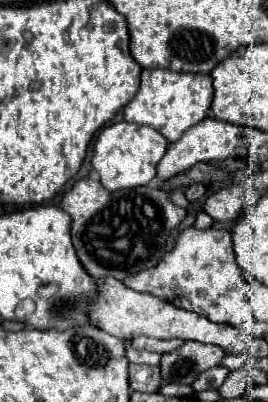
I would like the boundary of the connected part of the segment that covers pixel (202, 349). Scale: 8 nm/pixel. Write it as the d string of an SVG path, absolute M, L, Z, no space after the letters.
M185 342L181 348L163 354L159 370L163 372L163 382L193 384L193 380L207 368L219 366L225 352L219 346Z

